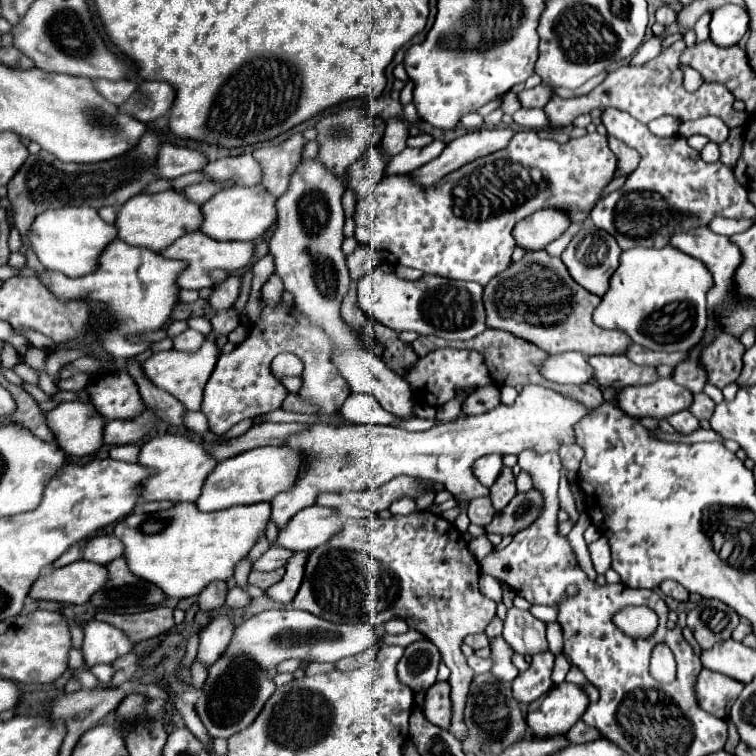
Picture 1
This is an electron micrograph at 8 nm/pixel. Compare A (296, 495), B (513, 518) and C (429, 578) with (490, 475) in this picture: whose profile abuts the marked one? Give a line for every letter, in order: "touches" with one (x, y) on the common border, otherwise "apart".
A: touches (479, 458)
B: apart
C: apart

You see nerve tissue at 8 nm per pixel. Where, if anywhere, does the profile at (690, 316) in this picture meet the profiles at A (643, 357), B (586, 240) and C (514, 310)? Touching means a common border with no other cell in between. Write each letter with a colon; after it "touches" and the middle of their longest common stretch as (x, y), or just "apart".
A: touches (658, 350)
B: touches (612, 275)
C: touches (605, 328)

